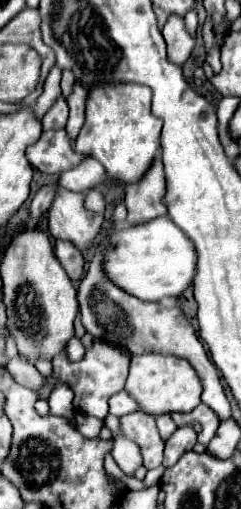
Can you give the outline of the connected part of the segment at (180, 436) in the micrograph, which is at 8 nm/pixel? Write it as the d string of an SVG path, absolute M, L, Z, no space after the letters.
M179 427L165 443L165 459L163 459L163 465L165 467L171 467L179 461L179 457L187 451L193 449L193 437L195 437L195 443L197 443L197 433L191 429L191 427Z

